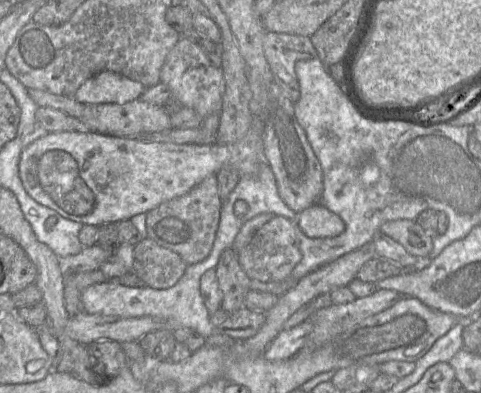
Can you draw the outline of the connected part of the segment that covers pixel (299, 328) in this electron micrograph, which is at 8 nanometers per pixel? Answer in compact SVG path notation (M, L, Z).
M308 318L292 329L280 331L262 356L269 361L281 361L292 357L305 346L312 329L313 324Z

